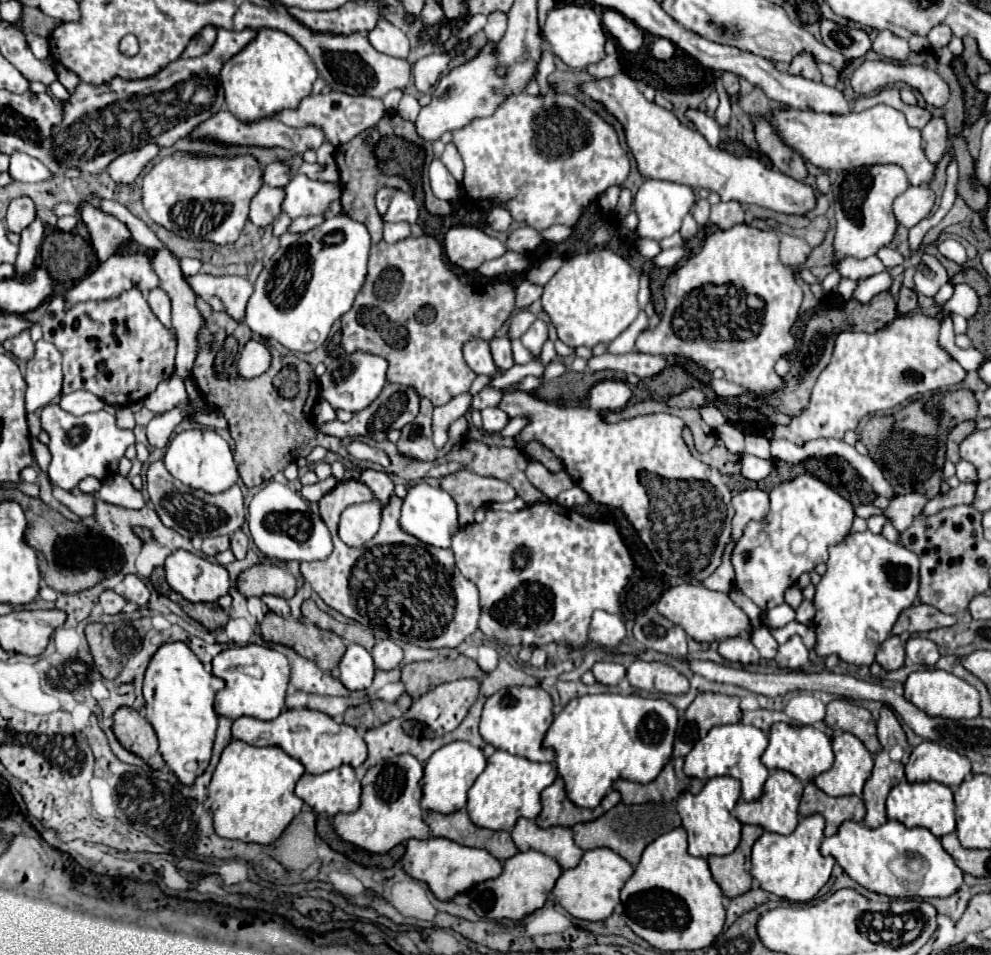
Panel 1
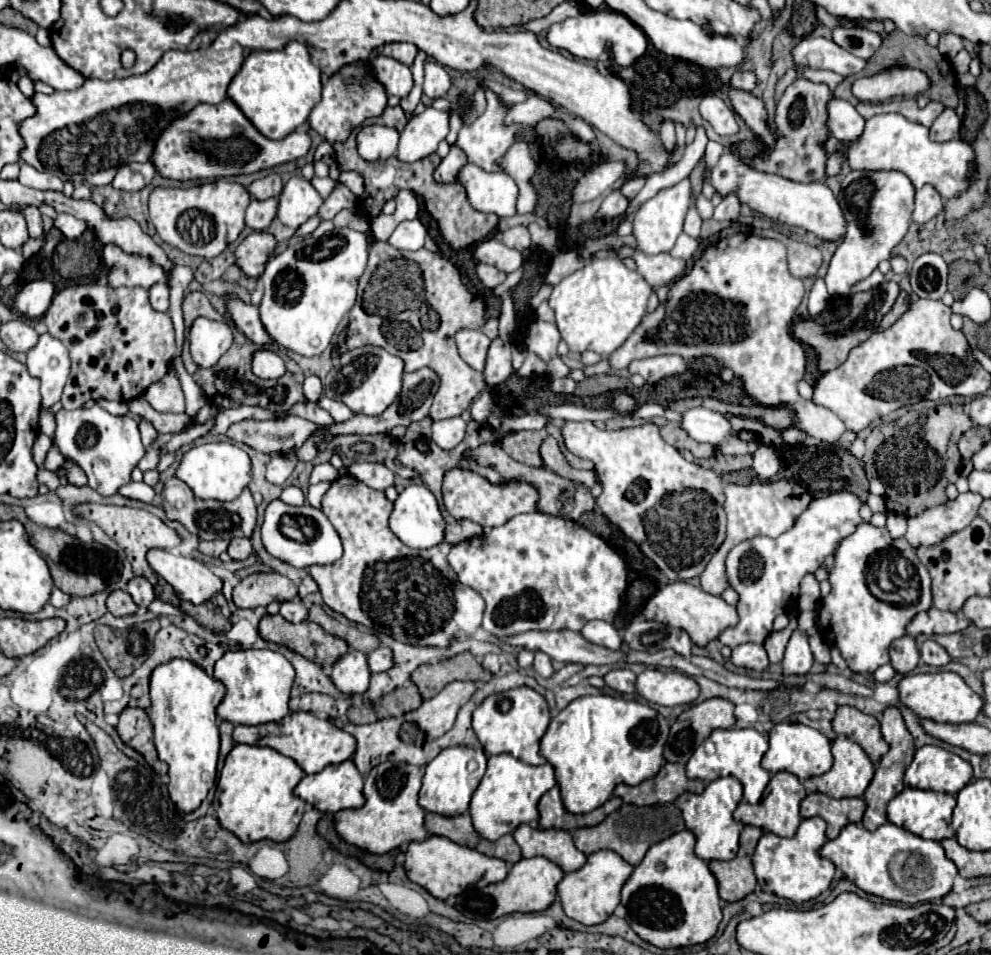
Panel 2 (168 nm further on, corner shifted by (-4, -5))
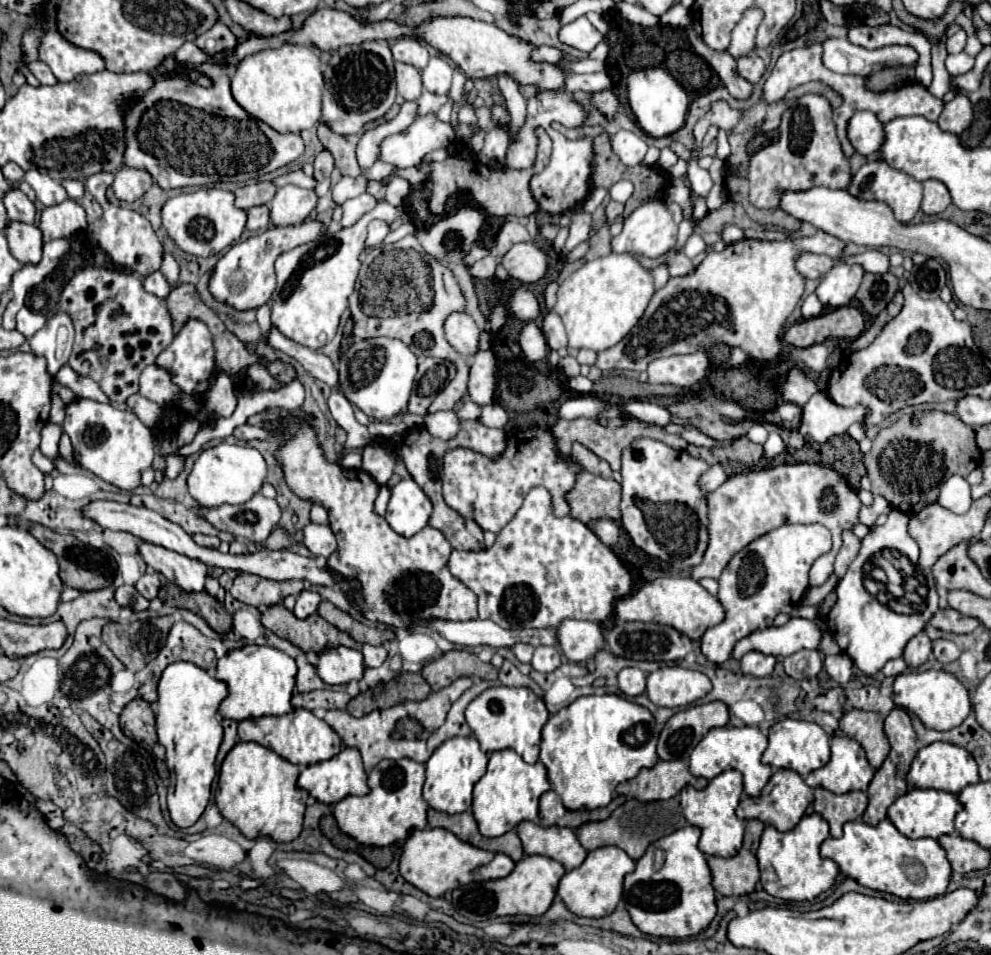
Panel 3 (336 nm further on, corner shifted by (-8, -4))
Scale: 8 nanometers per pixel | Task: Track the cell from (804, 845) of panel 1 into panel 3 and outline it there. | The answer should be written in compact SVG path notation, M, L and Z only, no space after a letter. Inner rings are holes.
M806 815L792 831L782 833L776 827L768 825L762 833L758 847L758 867L760 883L764 891L786 901L812 901L826 889L830 889L838 875L838 865L832 859L820 857L820 845L830 835L828 823L818 815Z

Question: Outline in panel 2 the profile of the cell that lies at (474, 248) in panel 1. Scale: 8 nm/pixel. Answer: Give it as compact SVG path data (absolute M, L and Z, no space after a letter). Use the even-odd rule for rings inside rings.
M488 238L484 242L480 242L474 248L474 258L476 262L484 262L484 264L492 264L498 270L510 274L514 270L518 270L524 262L522 252L514 250L514 248L506 248L504 242L500 242L498 238Z

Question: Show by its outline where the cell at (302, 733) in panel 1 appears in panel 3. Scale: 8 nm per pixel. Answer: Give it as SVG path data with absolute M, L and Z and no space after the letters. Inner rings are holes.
M294 709L292 713L280 715L280 717L258 717L258 719L246 719L238 723L238 737L240 741L254 741L260 743L286 761L310 767L320 761L328 761L334 755L340 753L340 735L322 719L318 719L312 711L306 709Z

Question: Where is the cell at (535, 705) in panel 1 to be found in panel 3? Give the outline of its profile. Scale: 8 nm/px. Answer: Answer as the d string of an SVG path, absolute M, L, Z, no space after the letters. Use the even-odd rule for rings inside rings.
M490 687L468 705L466 721L484 753L514 749L526 763L536 763L540 731L548 721L548 709L544 701L526 687Z

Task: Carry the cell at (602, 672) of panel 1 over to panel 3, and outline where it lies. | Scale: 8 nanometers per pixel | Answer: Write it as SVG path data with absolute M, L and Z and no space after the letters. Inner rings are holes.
M626 667L618 673L618 687L628 697L640 695L646 689L646 673L636 667Z

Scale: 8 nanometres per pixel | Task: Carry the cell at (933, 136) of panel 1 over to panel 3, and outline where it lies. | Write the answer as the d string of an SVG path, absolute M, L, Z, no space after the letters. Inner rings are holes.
M958 93L952 101L948 101L944 105L944 111L938 119L938 127L942 131L960 135L972 123L972 117L974 117L974 113L972 113L972 105L970 105L968 97Z

